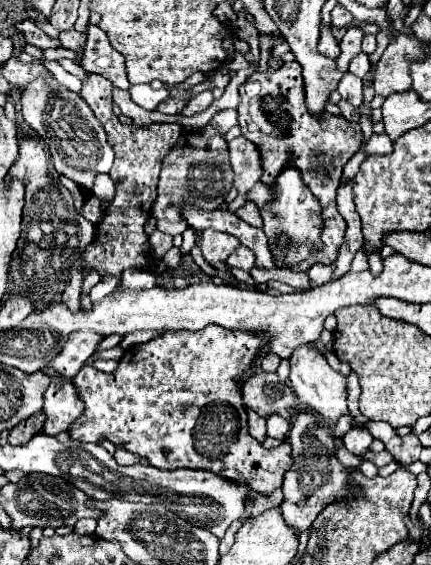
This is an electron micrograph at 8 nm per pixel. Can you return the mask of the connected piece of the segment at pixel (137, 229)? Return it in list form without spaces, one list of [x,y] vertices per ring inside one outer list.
[[[91,74],[89,82],[81,88],[81,98],[91,106],[95,118],[103,124],[107,132],[107,142],[115,152],[115,162],[111,168],[111,180],[115,182],[115,196],[111,202],[103,204],[103,220],[95,224],[95,240],[81,254],[83,276],[95,270],[99,276],[115,276],[123,274],[123,270],[153,270],[153,254],[149,248],[149,236],[143,230],[143,224],[151,216],[151,208],[157,196],[157,182],[163,158],[177,144],[183,126],[179,124],[151,124],[147,128],[125,126],[113,114],[111,100],[111,82],[97,74]]]

